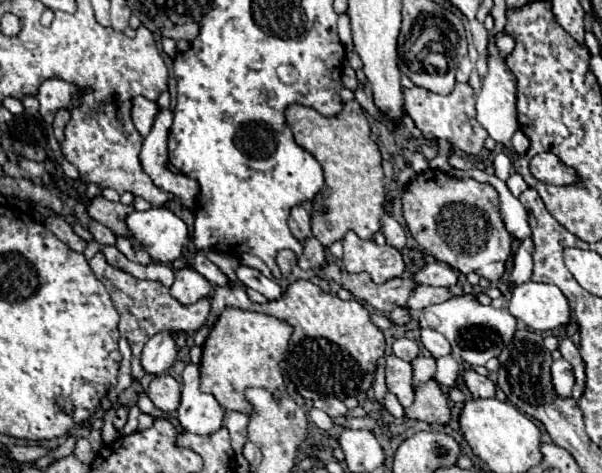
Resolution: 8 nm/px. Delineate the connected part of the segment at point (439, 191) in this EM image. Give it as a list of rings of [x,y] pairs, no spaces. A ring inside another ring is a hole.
[[[429,168],[409,182],[401,200],[403,200],[403,216],[407,220],[407,228],[411,236],[417,240],[419,248],[435,256],[437,262],[449,264],[453,270],[459,270],[461,274],[475,272],[481,278],[487,278],[489,282],[497,282],[503,276],[505,262],[511,254],[511,238],[499,216],[497,192],[489,184],[481,184],[471,178],[457,180],[453,176],[447,176],[445,172]]]

